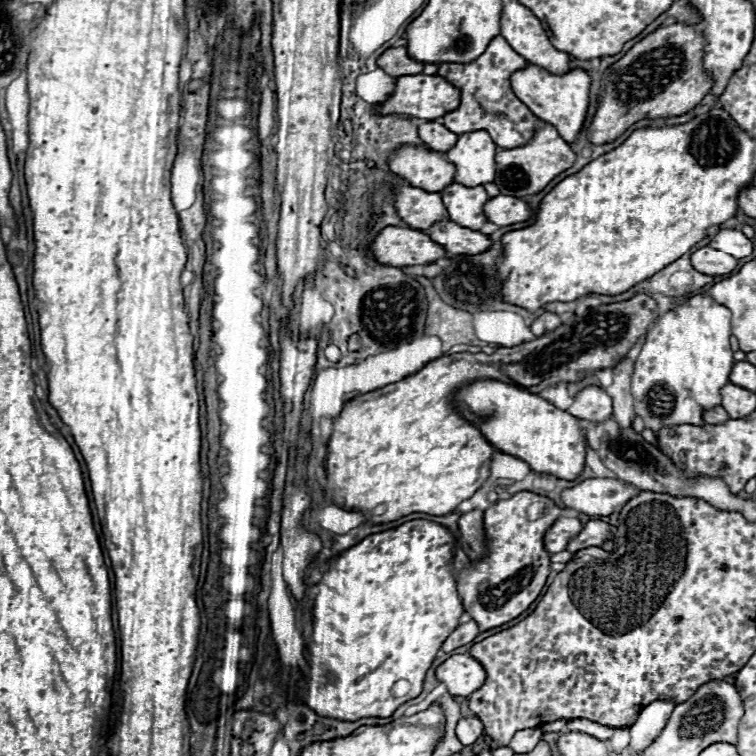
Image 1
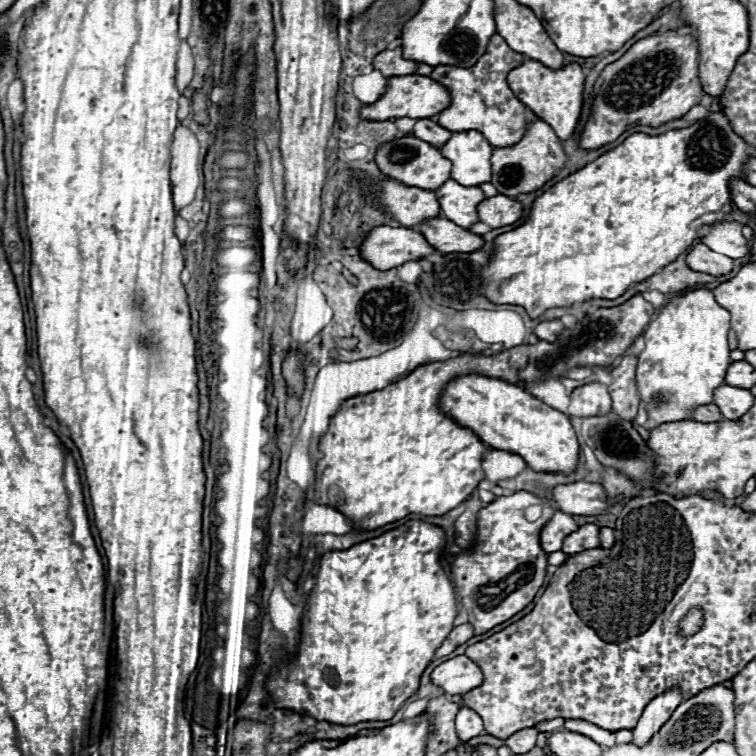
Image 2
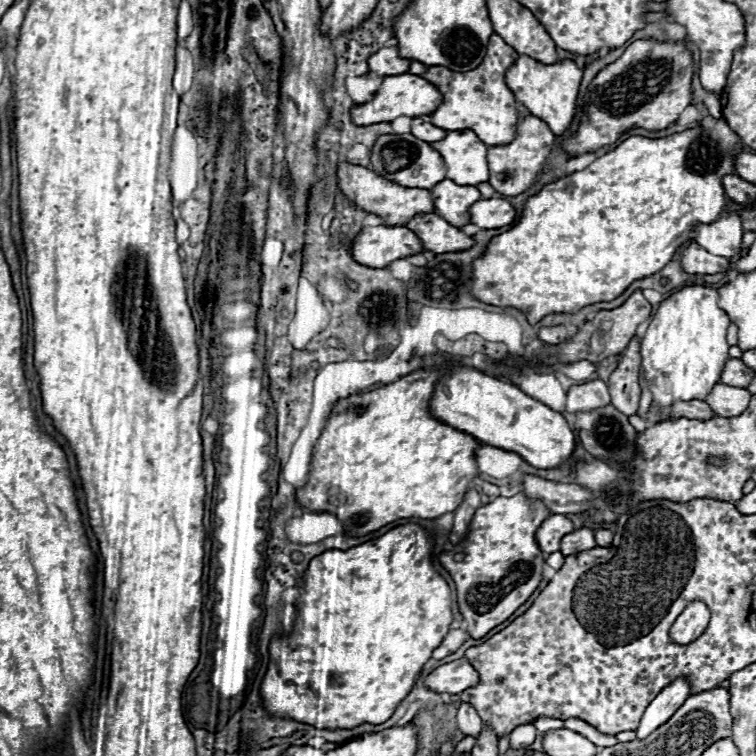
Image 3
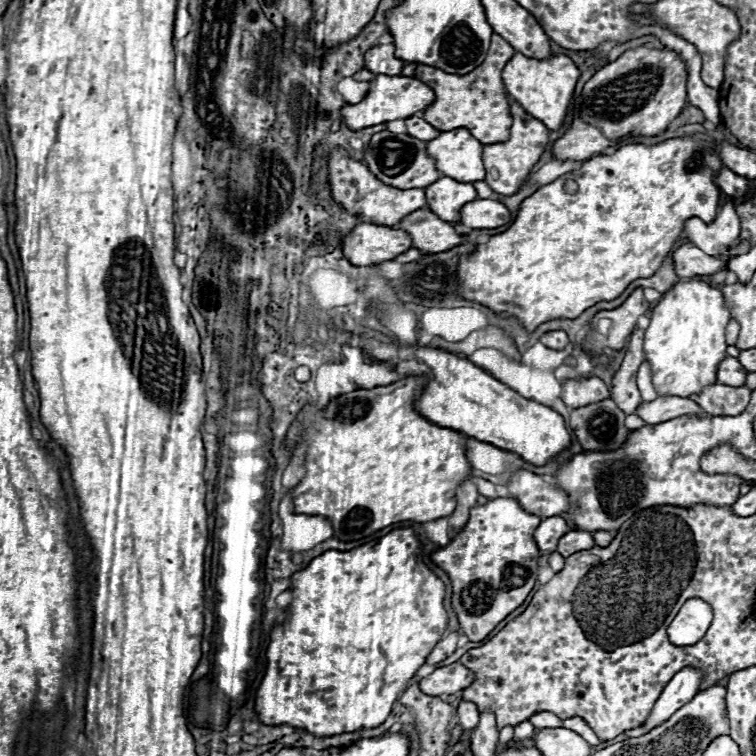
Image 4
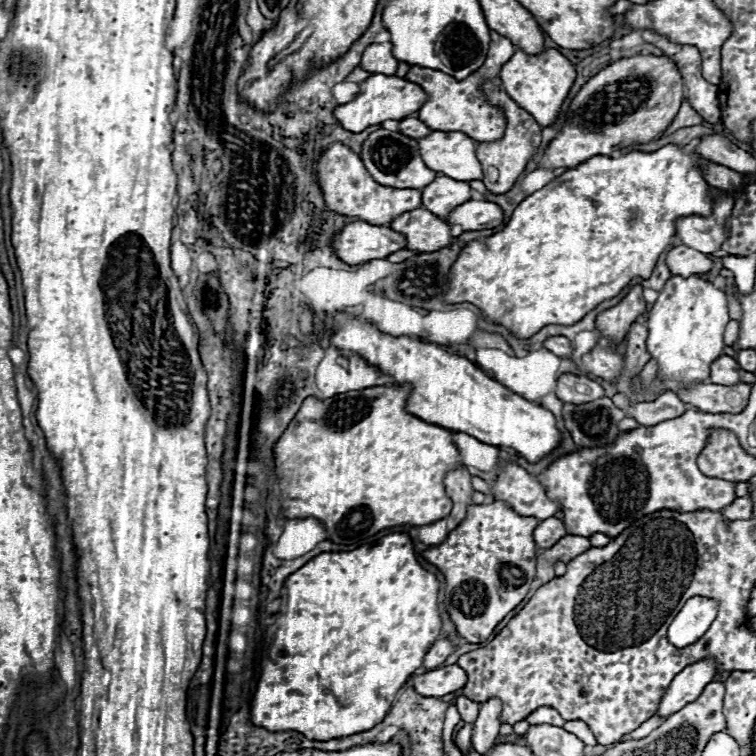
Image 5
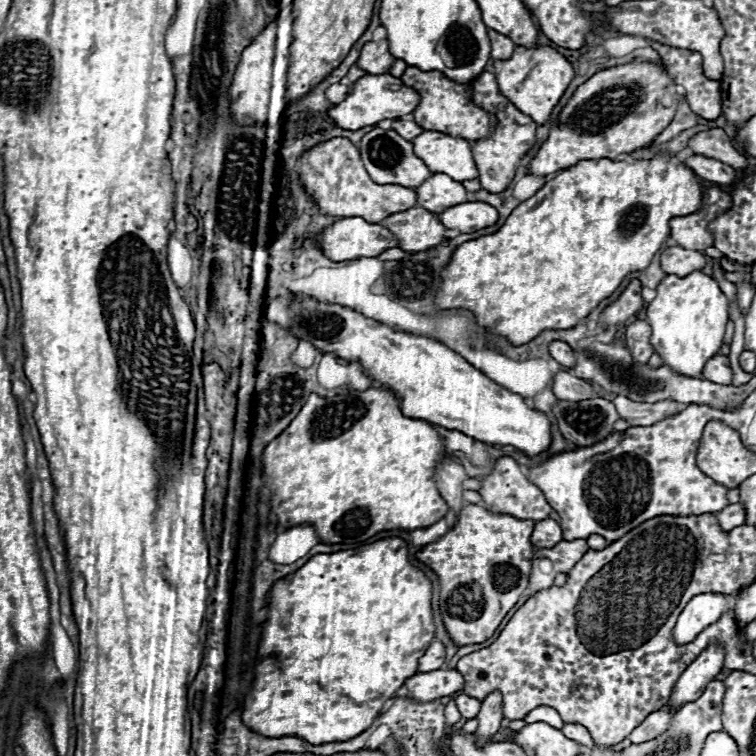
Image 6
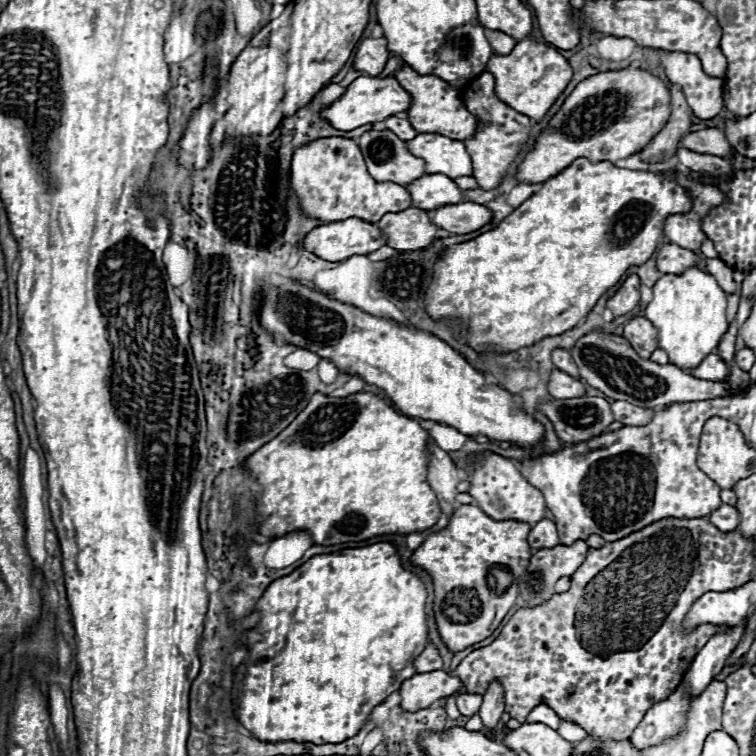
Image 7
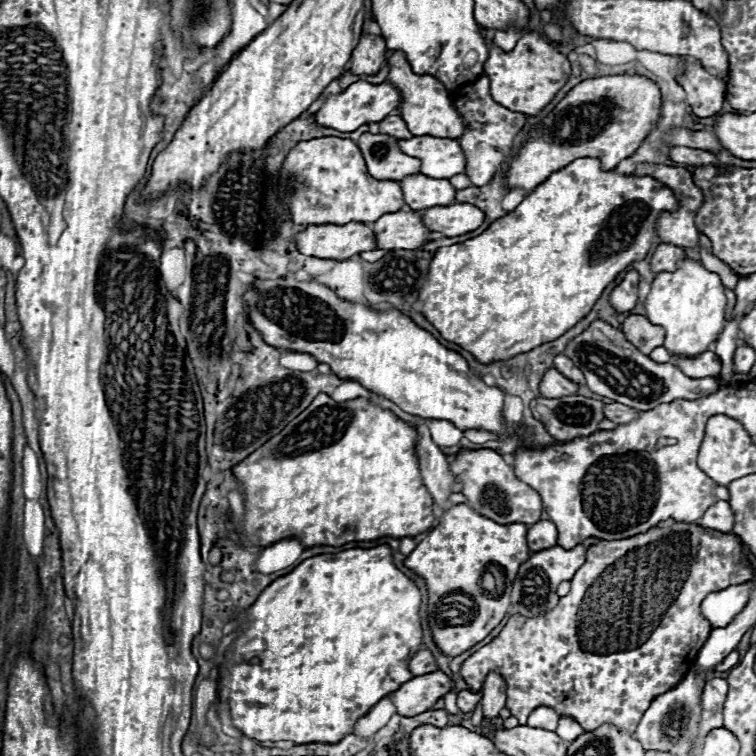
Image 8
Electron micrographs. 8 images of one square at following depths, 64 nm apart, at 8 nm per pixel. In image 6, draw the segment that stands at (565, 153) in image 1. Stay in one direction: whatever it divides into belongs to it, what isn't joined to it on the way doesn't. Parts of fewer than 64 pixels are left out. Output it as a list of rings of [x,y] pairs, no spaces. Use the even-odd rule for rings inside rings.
[[[484,70],[472,82],[472,102],[478,108],[486,110],[488,114],[494,114],[498,120],[498,124],[492,128],[490,136],[474,140],[474,142],[470,142],[470,146],[472,146],[472,156],[474,156],[474,162],[478,168],[478,180],[480,180],[482,188],[488,192],[502,192],[512,182],[514,170],[516,170],[516,164],[520,162],[520,158],[534,146],[534,142],[536,142],[534,134],[536,134],[538,124],[532,118],[528,118],[526,114],[522,114],[520,110],[516,110],[516,106],[512,106],[500,94],[494,74],[488,70]]]

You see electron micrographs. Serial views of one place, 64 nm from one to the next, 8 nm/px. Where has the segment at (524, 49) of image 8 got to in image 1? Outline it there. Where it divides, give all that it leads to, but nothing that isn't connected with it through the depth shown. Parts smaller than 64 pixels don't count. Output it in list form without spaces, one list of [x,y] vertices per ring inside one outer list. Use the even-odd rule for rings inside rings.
[[[528,64],[526,68],[514,72],[510,76],[512,82],[512,90],[514,94],[544,122],[552,124],[558,134],[566,140],[566,142],[574,142],[582,124],[584,124],[584,116],[586,116],[586,108],[588,108],[588,88],[590,88],[590,76],[586,70],[582,68],[572,68],[566,74],[558,76],[558,74],[550,74],[548,70],[536,66],[536,64]]]

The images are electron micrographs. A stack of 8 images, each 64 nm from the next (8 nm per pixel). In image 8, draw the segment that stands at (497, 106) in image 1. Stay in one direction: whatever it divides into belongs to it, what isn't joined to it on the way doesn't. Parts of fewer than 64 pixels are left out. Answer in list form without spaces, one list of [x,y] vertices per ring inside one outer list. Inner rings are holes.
[[[508,28],[508,30],[494,30],[494,32],[492,32],[492,40],[494,40],[494,42],[496,42],[504,52],[512,50],[512,48],[516,46],[518,38],[520,38],[520,32],[518,32],[516,28]],[[394,52],[388,58],[390,72],[386,76],[386,82],[394,84],[400,90],[402,102],[400,102],[400,116],[406,122],[406,128],[414,136],[438,136],[438,138],[458,138],[464,132],[464,120],[456,114],[452,100],[448,96],[448,90],[444,84],[430,74],[414,74],[410,70],[410,64],[404,56],[404,52]]]

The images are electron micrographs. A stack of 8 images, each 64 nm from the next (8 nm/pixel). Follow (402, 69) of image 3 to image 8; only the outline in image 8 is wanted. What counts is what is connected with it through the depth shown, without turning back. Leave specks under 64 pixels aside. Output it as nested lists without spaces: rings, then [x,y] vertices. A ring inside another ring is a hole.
[[[362,34],[350,58],[350,74],[376,74],[386,60],[386,44],[380,36]]]

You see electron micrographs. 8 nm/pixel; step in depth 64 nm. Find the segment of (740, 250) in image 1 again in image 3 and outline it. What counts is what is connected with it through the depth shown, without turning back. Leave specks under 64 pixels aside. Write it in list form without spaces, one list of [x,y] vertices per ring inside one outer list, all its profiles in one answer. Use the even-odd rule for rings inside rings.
[[[728,212],[712,224],[696,224],[694,226],[694,242],[698,242],[704,250],[716,256],[730,258],[738,252],[742,242],[742,222],[740,216]]]

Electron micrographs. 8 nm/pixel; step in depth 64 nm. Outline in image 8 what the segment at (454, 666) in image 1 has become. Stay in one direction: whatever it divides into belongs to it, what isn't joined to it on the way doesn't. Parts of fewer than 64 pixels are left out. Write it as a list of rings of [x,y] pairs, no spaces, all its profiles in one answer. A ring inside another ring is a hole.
[[[436,670],[404,682],[388,698],[396,706],[396,714],[418,716],[424,710],[430,710],[436,704],[436,700],[440,700],[446,692],[450,692],[452,686],[454,680],[450,680],[444,672]]]

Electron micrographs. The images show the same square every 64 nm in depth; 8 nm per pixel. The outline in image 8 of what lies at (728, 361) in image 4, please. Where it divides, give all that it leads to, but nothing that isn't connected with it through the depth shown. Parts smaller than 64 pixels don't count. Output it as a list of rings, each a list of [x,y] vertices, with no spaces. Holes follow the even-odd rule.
[[[706,350],[694,358],[678,356],[678,366],[690,378],[706,378],[706,376],[716,378],[720,374],[720,360],[712,350]]]

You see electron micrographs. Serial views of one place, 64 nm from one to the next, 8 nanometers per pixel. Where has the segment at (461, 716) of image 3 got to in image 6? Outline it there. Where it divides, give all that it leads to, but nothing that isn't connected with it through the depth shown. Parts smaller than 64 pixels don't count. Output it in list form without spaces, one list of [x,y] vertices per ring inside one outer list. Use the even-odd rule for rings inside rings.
[[[460,694],[460,696],[456,698],[456,704],[458,704],[460,714],[462,714],[466,720],[470,720],[470,718],[476,718],[482,702],[476,700],[476,698],[470,698],[470,696],[466,696],[466,694]]]

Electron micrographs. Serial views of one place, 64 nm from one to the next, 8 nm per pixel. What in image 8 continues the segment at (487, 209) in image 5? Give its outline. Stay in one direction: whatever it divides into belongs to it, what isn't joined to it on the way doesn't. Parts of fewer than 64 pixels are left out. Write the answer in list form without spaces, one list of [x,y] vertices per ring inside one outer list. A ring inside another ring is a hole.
[[[472,204],[434,206],[422,212],[422,222],[428,230],[452,238],[476,230],[484,222],[484,212]]]

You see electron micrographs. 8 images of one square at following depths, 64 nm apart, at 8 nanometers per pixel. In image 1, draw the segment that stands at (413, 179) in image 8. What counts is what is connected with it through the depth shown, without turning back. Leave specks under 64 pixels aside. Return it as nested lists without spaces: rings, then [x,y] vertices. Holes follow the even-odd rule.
[[[452,182],[444,190],[440,190],[440,196],[450,220],[454,220],[456,224],[470,230],[478,230],[484,222],[488,222],[482,212],[482,206],[488,200],[488,194],[482,186],[468,188],[458,182]]]

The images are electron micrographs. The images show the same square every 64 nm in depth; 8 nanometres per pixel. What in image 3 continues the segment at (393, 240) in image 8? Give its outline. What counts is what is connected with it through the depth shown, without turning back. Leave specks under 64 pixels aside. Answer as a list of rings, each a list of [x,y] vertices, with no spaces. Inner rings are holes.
[[[416,214],[412,220],[404,224],[408,230],[412,230],[418,238],[424,250],[430,250],[434,254],[444,254],[452,250],[466,250],[474,244],[472,236],[466,236],[460,228],[448,224],[438,214]]]

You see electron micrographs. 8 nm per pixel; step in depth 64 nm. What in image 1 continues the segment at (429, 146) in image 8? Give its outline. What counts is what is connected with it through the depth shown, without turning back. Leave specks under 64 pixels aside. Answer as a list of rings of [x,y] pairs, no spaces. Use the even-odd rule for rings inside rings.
[[[484,130],[460,134],[456,144],[446,152],[448,160],[456,164],[454,180],[470,188],[492,182],[496,174],[496,152],[498,146]]]

